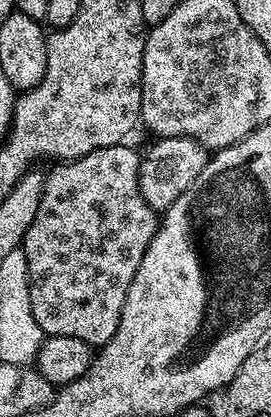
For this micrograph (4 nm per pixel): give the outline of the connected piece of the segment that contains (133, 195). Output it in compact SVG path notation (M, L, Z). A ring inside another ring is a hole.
M127 145L101 147L79 159L59 162L42 180L42 196L36 217L28 225L21 249L28 261L32 317L46 335L80 337L90 348L106 344L120 323L128 285L140 269L140 261L158 231L159 216L140 197L139 152Z

